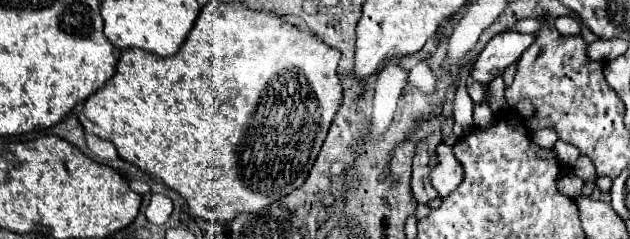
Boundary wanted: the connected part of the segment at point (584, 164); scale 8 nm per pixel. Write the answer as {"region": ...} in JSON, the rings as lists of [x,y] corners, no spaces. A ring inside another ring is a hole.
{"region":[[[580,156],[578,160],[576,160],[576,164],[574,164],[574,174],[576,176],[580,176],[584,182],[594,182],[598,176],[596,176],[596,172],[594,172],[594,164],[592,164],[592,160],[588,160],[588,156]]]}

